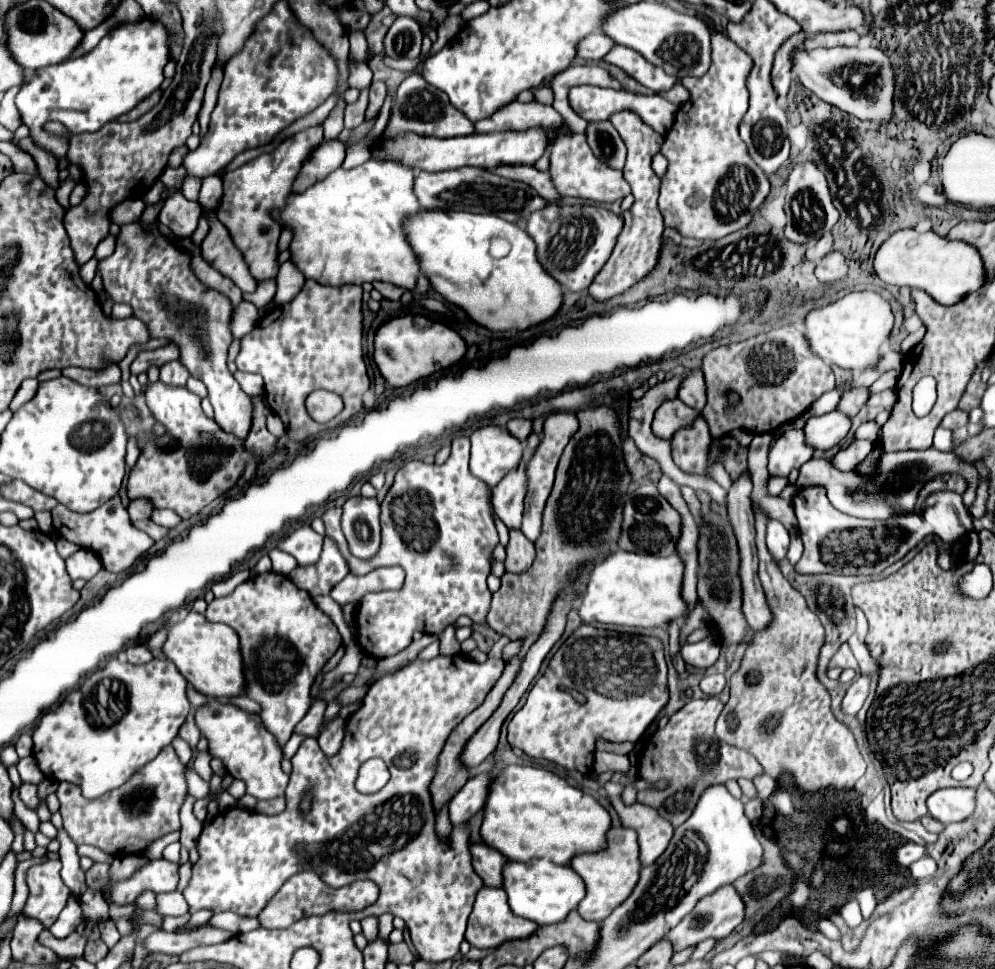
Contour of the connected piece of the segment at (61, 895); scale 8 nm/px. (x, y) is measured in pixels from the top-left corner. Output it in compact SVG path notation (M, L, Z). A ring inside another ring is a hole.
M49 860L45 864L29 868L27 872L29 898L23 906L23 914L41 920L45 928L57 920L69 896L69 888L63 884L59 872L61 860Z

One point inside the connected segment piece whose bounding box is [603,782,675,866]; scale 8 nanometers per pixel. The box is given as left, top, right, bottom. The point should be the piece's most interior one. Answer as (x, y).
(654, 831)

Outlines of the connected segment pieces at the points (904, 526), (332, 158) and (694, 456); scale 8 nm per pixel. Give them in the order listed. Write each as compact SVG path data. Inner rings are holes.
M943 490L943 492L935 492L935 494L931 494L931 496L929 496L929 498L927 498L927 502L925 502L925 504L923 504L923 510L921 510L921 512L919 512L919 514L909 514L909 516L899 516L899 518L895 518L895 520L893 520L893 522L897 522L897 524L899 524L899 526L901 528L903 541L900 543L899 546L901 546L901 544L903 544L903 542L919 542L920 543L923 541L923 539L926 536L930 536L931 534L933 534L934 536L940 537L942 539L942 541L946 544L955 544L955 543L959 542L959 540L961 540L961 538L963 538L963 536L967 536L967 534L969 534L969 532L971 532L971 530L973 530L973 516L971 516L971 514L969 514L969 510L967 510L967 506L965 506L965 504L963 504L962 495L957 494L957 492L949 492L949 490Z
M323 140L311 154L311 158L303 164L293 192L305 192L307 188L311 188L313 184L317 184L319 180L325 180L331 172L335 172L335 168L339 168L345 160L345 144L341 140Z
M697 414L695 420L673 434L671 438L671 450L673 450L673 462L693 474L703 474L707 464L707 446L709 446L709 428L703 418L703 414Z

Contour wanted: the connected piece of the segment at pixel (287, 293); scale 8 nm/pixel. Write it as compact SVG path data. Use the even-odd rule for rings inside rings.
M291 260L281 264L281 270L277 274L277 294L275 304L285 304L297 296L297 292L303 288L305 276L291 264Z

